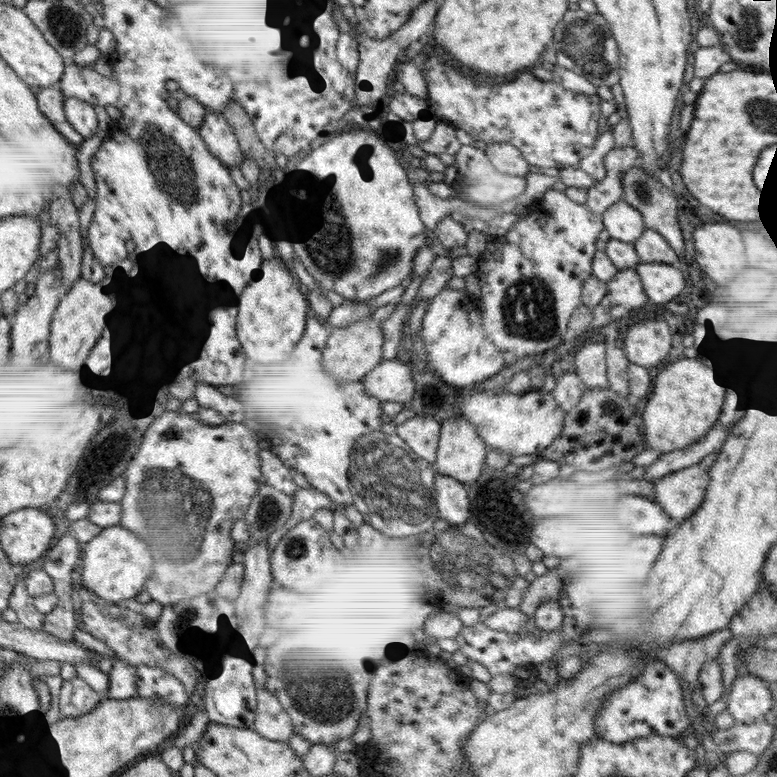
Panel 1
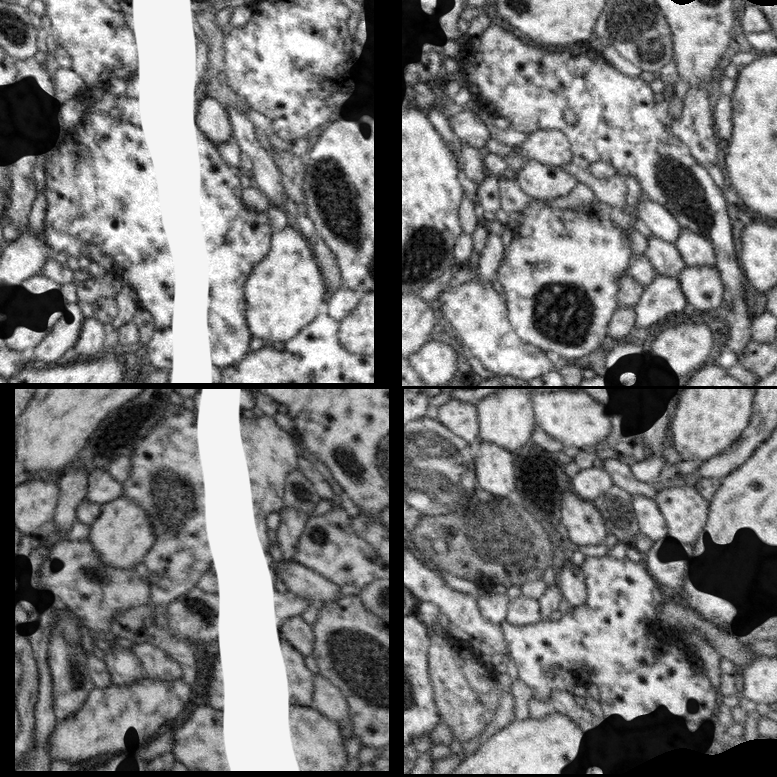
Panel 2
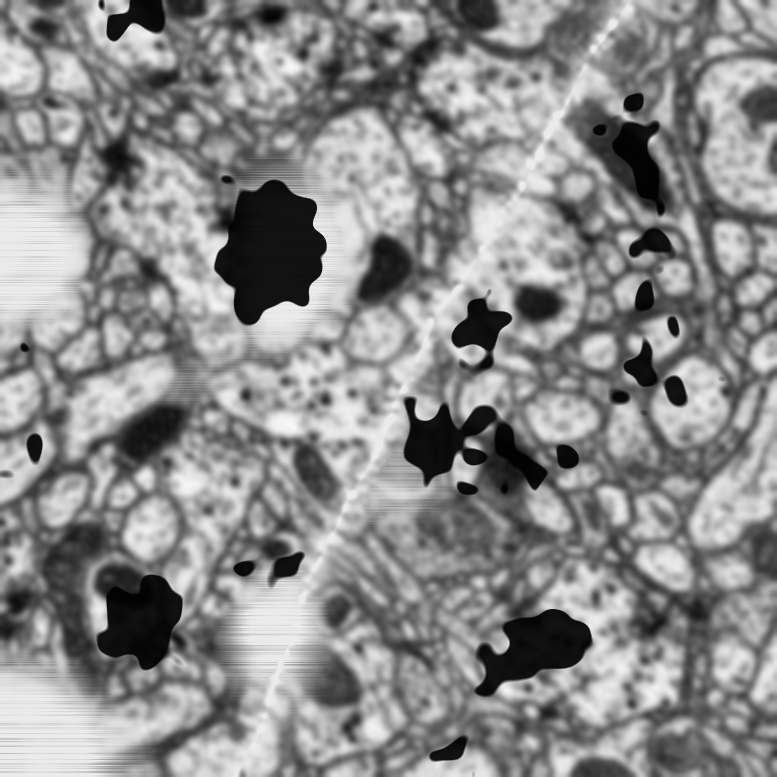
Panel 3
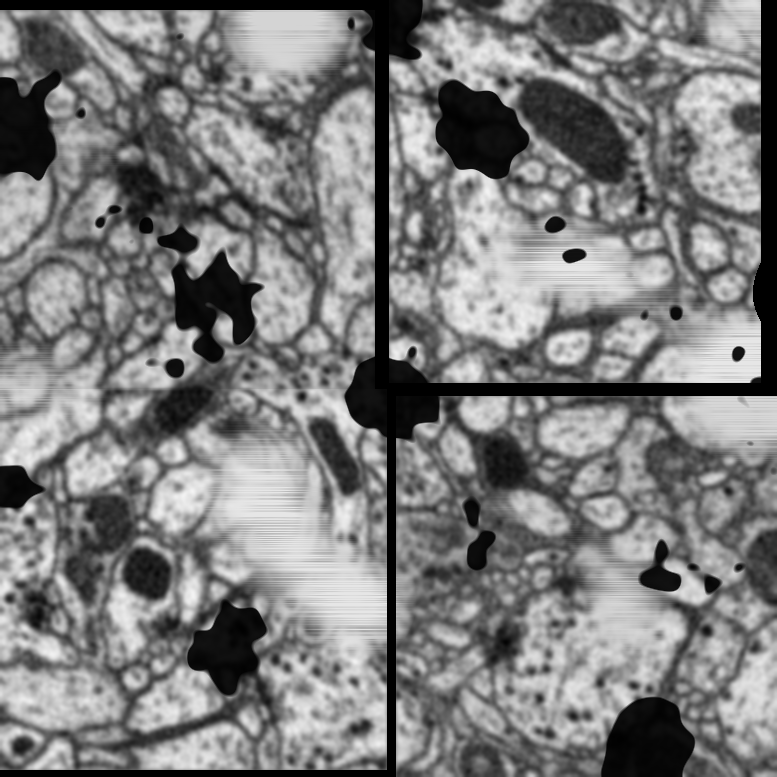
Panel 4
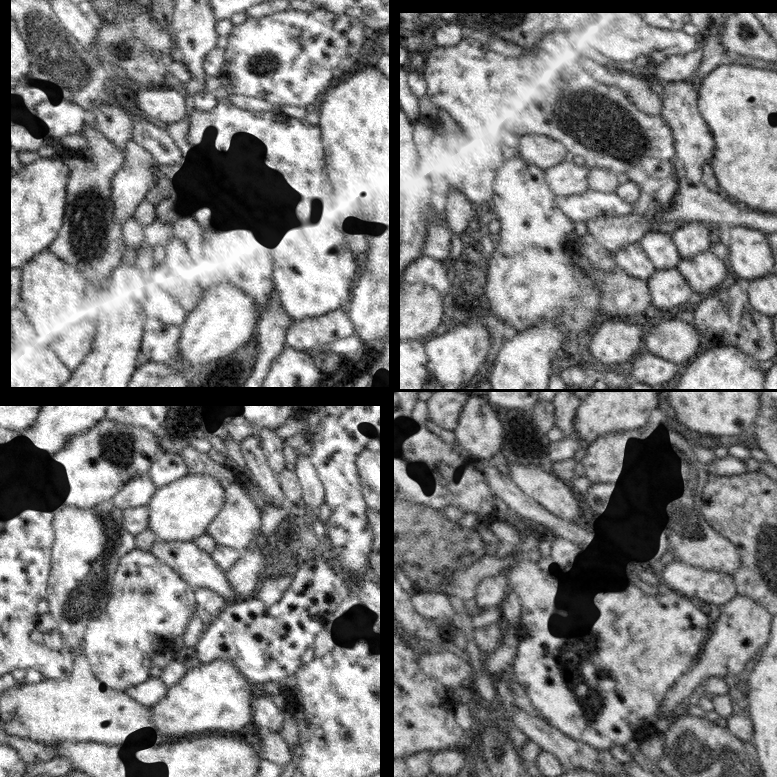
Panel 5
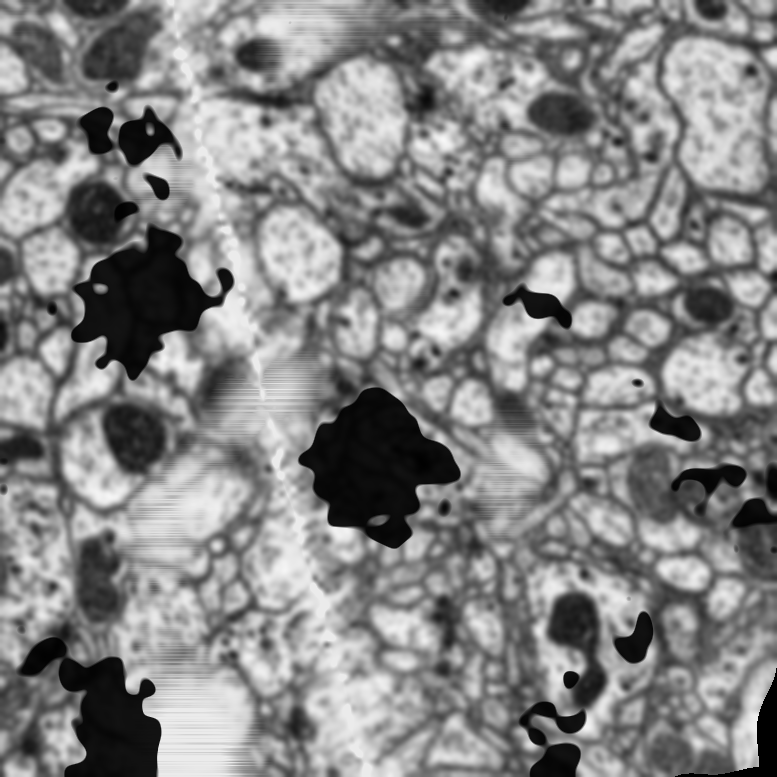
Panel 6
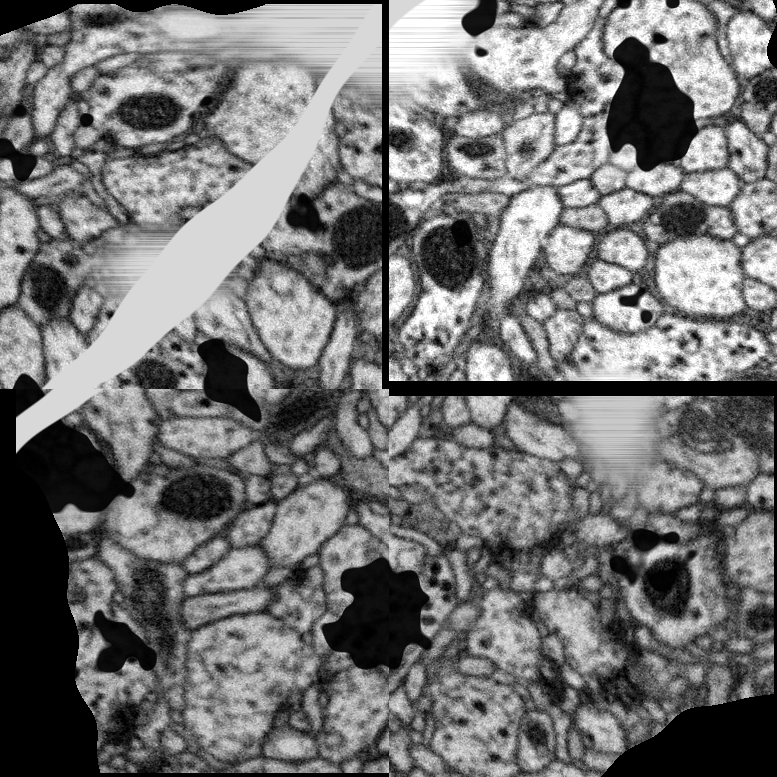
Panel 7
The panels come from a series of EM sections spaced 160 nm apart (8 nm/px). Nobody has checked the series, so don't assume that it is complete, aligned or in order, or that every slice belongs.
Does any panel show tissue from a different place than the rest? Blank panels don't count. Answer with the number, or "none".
none

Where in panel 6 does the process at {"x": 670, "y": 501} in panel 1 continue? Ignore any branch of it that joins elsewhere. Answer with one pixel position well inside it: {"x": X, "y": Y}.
{"x": 610, "y": 523}

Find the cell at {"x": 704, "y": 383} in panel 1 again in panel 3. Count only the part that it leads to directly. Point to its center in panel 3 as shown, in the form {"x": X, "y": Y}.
{"x": 695, "y": 400}

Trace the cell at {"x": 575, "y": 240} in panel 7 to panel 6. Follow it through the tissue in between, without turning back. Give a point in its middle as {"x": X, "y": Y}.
{"x": 593, "y": 319}

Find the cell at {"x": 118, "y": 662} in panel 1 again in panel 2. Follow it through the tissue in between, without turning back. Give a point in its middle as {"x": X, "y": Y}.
{"x": 124, "y": 668}

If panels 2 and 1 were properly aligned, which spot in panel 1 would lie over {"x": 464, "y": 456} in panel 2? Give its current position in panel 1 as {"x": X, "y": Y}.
{"x": 425, "y": 475}

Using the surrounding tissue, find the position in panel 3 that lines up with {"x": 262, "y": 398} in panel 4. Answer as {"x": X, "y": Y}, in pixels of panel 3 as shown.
{"x": 245, "y": 421}

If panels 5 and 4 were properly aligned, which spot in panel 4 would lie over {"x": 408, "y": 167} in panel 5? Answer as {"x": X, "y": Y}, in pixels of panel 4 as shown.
{"x": 393, "y": 137}

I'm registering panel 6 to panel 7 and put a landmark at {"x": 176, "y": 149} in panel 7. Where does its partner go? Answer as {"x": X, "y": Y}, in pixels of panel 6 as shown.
{"x": 276, "y": 101}

